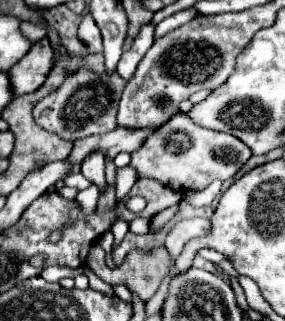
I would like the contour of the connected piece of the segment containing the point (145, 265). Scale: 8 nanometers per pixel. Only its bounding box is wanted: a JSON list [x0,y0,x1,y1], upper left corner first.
[88,246,170,300]

